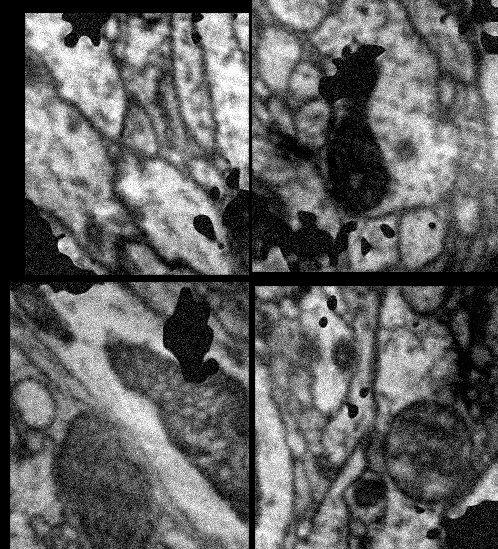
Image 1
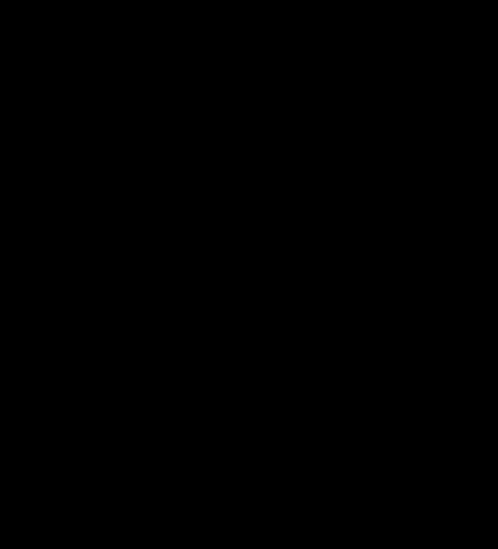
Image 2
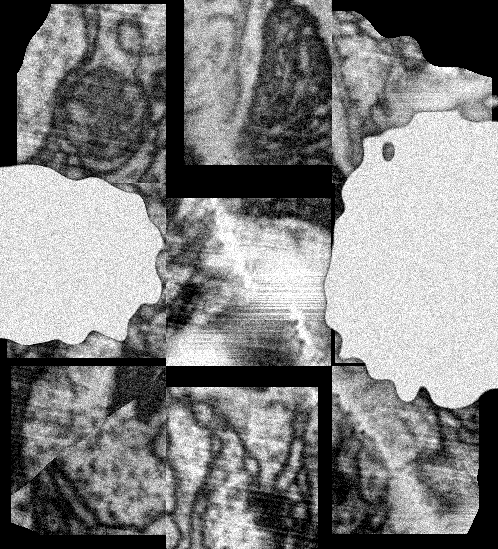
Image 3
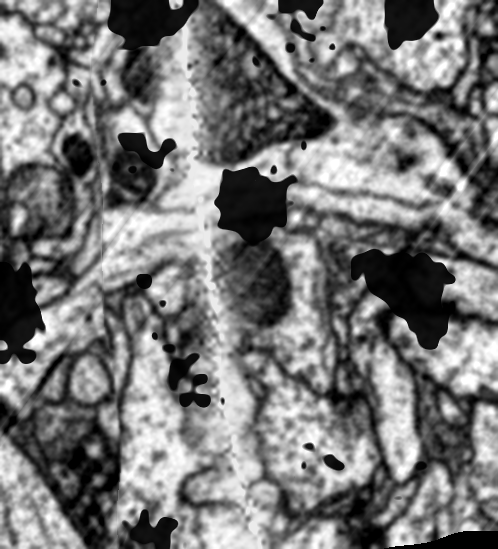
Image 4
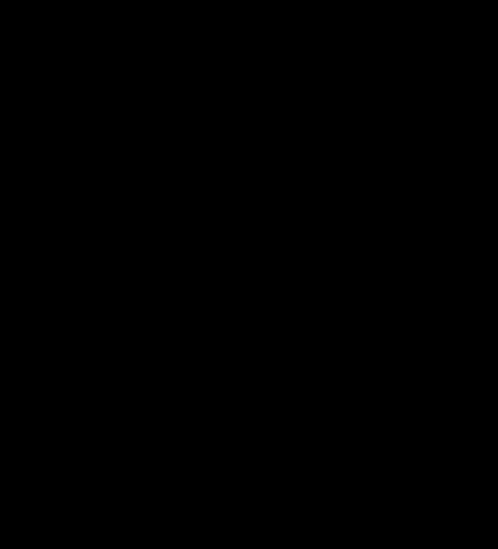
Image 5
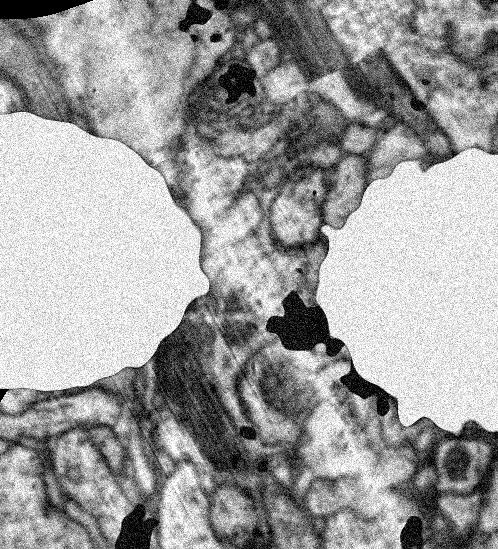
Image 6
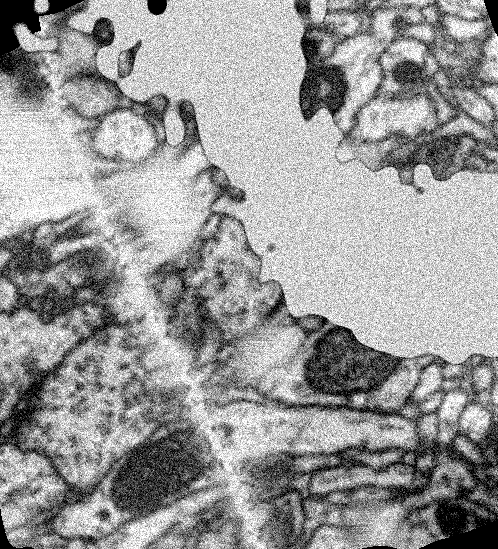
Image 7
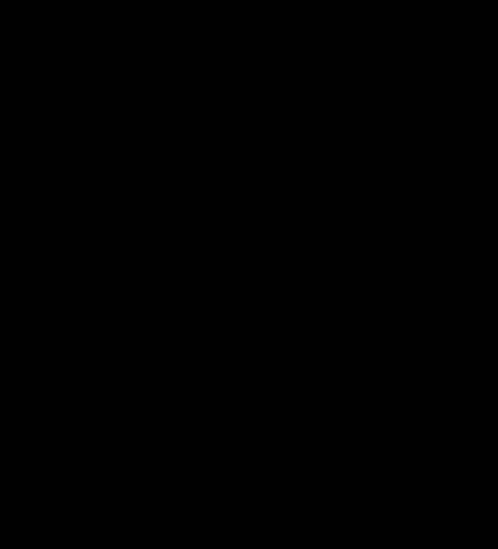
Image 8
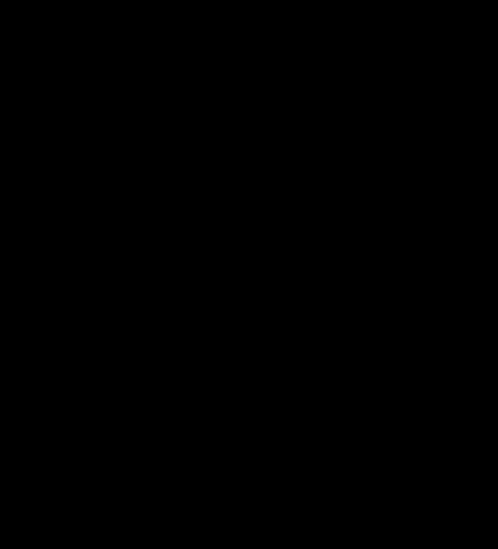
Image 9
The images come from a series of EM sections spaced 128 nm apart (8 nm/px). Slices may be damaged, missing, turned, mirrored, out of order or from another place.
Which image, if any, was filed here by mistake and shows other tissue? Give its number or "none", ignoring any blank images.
6

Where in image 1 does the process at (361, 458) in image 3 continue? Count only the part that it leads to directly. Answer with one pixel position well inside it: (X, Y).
(138, 138)

